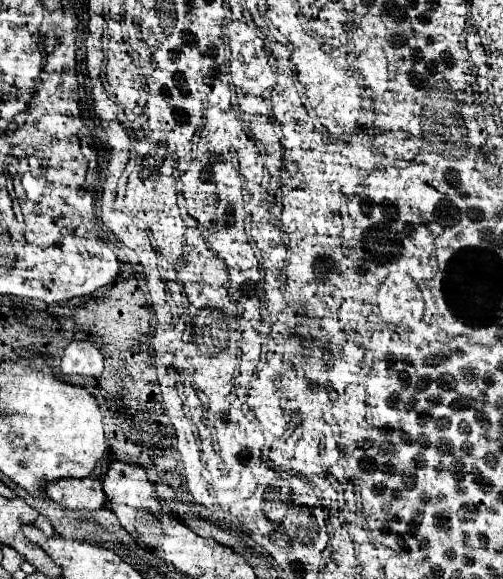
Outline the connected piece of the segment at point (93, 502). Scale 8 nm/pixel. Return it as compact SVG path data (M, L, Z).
M84 478L84 480L58 480L46 488L46 494L62 504L64 508L76 508L76 510L100 510L108 506L108 498L102 490L102 482L96 478Z

